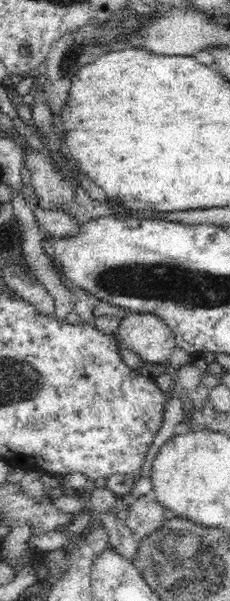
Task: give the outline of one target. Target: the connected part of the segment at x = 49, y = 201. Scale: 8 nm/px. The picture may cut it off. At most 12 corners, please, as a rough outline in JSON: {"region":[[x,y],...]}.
{"region":[[20,147],[40,207],[58,210],[76,190],[49,156]]}

